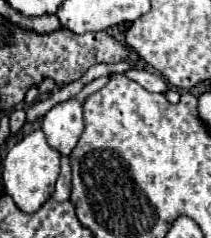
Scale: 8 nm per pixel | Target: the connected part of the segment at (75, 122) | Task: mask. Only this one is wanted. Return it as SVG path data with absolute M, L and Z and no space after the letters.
M100 77L92 83L88 83L76 97L72 97L66 103L58 103L52 107L42 121L42 131L58 153L70 155L70 151L76 147L82 131L84 131L84 119L82 119L82 103L84 99L104 87L108 83L108 77Z

